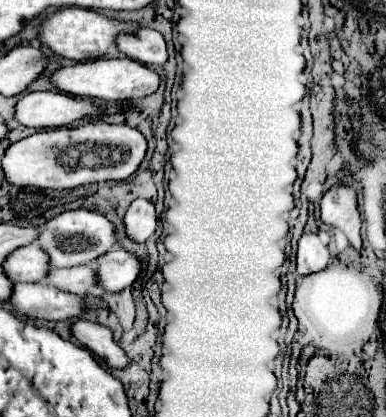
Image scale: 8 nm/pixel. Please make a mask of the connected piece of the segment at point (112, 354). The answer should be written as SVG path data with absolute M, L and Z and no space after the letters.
M77 320L73 324L73 334L75 338L93 350L101 360L105 360L111 368L127 368L131 364L131 358L121 350L121 346L113 340L113 334L109 328L87 322L87 320Z

